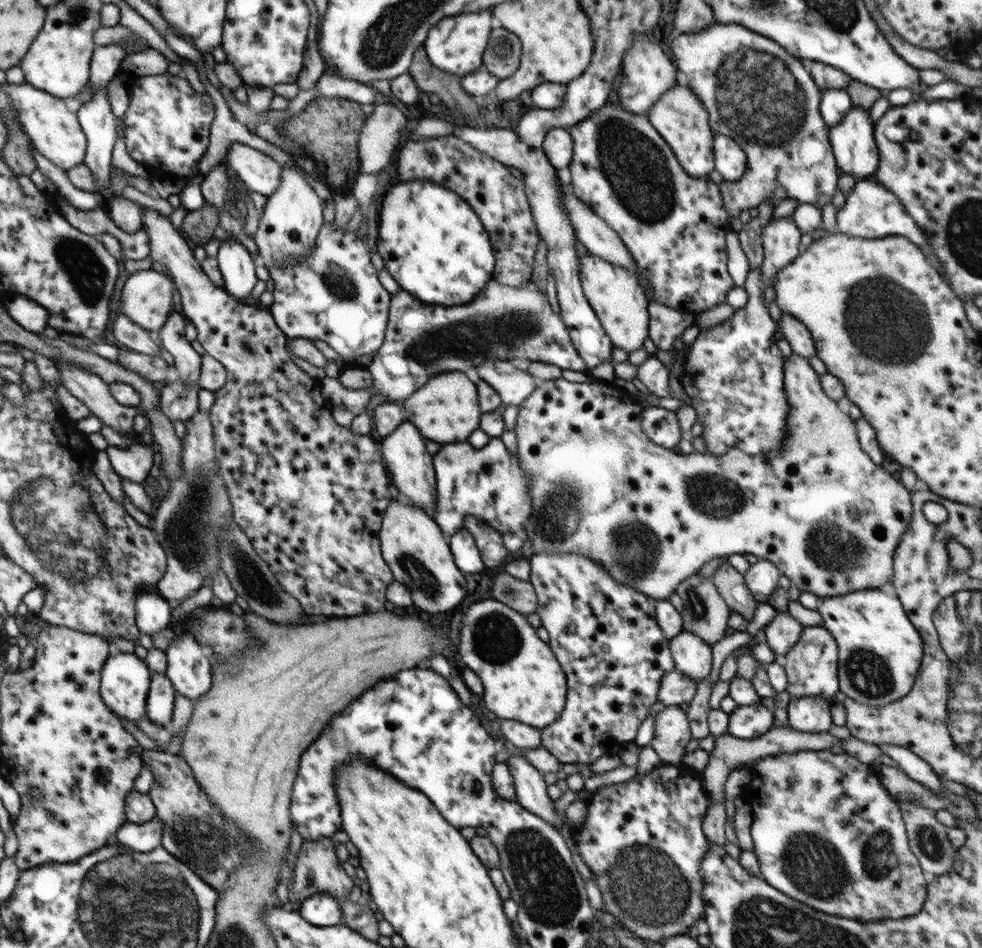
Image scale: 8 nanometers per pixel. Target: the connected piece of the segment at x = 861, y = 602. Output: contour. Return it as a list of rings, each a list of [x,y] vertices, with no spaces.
[[[880,589],[859,590],[842,596],[824,598],[817,610],[838,643],[839,690],[848,698],[872,707],[884,707],[906,696],[913,687],[923,659],[923,638],[906,616],[898,597],[892,598]]]

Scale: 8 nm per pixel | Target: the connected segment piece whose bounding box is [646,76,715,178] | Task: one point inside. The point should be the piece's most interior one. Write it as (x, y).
(679, 116)

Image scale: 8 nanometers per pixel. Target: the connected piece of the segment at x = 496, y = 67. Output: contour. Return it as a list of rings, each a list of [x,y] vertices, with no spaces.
[[[504,28],[491,30],[489,40],[483,58],[487,71],[500,80],[512,76],[521,62],[521,40]]]

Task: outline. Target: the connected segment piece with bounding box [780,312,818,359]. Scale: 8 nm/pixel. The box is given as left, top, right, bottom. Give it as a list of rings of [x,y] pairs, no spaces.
[[[783,312],[780,328],[782,329],[783,338],[789,342],[791,349],[798,356],[809,359],[818,355],[813,336],[801,320]]]

